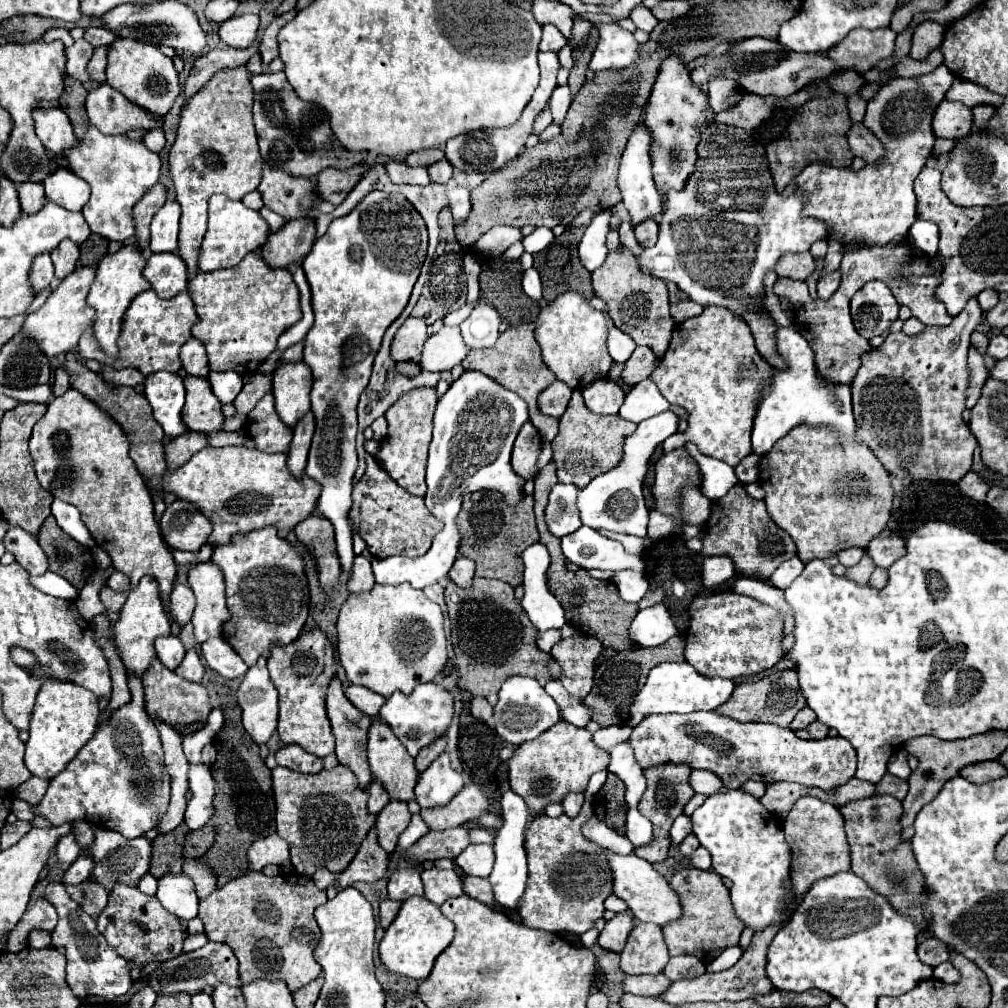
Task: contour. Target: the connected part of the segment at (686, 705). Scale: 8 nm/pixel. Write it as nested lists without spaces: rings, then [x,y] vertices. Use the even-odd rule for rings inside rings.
[[[665,662],[661,666],[655,666],[649,672],[649,678],[641,692],[635,696],[633,706],[629,708],[629,726],[637,726],[645,716],[649,714],[689,714],[697,710],[715,710],[717,706],[725,704],[733,694],[733,680],[723,678],[707,678],[701,676],[689,662]]]

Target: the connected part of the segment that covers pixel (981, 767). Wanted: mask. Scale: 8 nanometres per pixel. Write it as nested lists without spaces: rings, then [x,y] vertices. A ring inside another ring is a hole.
[[[979,762],[979,764],[969,764],[965,766],[961,772],[961,776],[965,776],[969,782],[973,784],[983,784],[983,782],[989,782],[989,780],[997,780],[1001,776],[1007,774],[1007,770],[997,762]]]

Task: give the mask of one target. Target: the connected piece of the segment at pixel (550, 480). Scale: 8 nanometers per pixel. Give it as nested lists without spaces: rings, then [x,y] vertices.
[[[549,462],[541,472],[539,476],[535,478],[535,516],[537,516],[537,528],[539,528],[539,534],[541,534],[541,544],[547,546],[549,554],[551,554],[551,566],[549,566],[549,588],[551,592],[555,592],[557,600],[561,602],[563,610],[565,610],[565,616],[567,616],[567,622],[577,630],[577,632],[583,632],[583,634],[591,634],[595,636],[597,640],[601,640],[601,644],[605,648],[613,648],[617,652],[625,652],[625,650],[635,650],[639,648],[637,644],[633,644],[633,640],[629,638],[629,626],[633,622],[633,618],[637,616],[639,612],[639,606],[637,604],[627,604],[619,598],[617,594],[617,588],[615,584],[611,582],[601,582],[601,580],[595,580],[591,578],[585,570],[577,570],[577,572],[569,572],[567,570],[567,560],[561,552],[561,540],[557,536],[553,536],[549,530],[547,530],[547,524],[545,524],[545,506],[547,506],[547,496],[549,496],[549,490],[557,484],[557,468],[555,468],[555,462]]]

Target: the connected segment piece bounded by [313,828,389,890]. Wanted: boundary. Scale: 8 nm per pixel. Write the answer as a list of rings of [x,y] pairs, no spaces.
[[[371,828],[367,838],[363,840],[363,844],[359,846],[355,858],[341,874],[333,874],[325,868],[319,868],[313,874],[313,882],[319,890],[327,890],[329,886],[347,888],[359,880],[361,882],[375,882],[385,876],[387,864],[389,864],[389,854],[379,846],[377,830]]]

